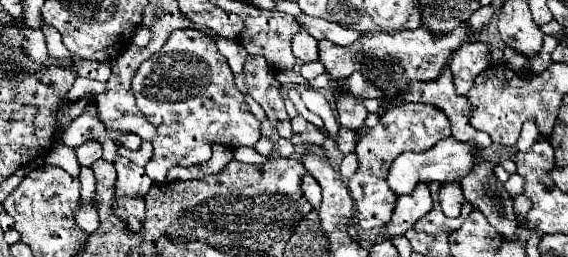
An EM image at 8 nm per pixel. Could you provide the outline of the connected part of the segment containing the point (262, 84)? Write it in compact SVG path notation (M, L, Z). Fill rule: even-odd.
M247 56L243 64L245 84L249 96L261 104L261 108L267 114L267 120L277 128L279 136L291 140L291 118L285 112L283 96L281 96L281 84L277 82L273 70L269 68L267 60L263 56Z

